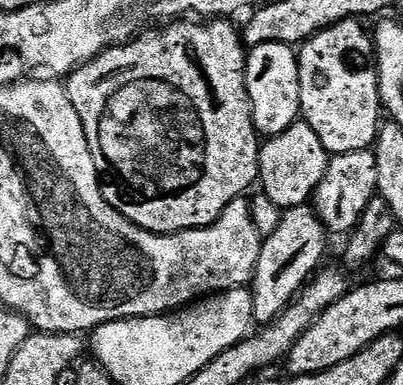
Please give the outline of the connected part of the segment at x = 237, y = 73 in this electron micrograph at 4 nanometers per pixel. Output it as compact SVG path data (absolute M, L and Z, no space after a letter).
M217 18L212 22L169 22L164 26L146 30L128 44L116 44L101 52L93 60L70 72L67 77L69 101L75 106L83 122L87 146L91 146L91 158L95 158L97 174L101 178L101 193L106 202L123 218L130 220L148 232L158 232L164 236L174 232L186 232L192 228L210 228L221 217L221 212L231 206L231 202L242 199L252 184L259 180L259 133L253 125L253 111L245 85L245 62L247 48L240 31L232 28L230 21Z

